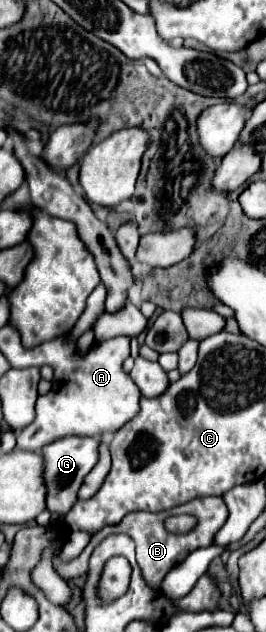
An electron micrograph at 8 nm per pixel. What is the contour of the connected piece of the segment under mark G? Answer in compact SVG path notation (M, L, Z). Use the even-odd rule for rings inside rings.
M66 437L64 441L54 441L52 445L46 445L42 449L42 455L46 459L44 467L44 481L46 481L46 503L50 513L66 515L72 505L76 503L78 489L84 481L84 477L90 473L90 469L98 463L98 445L100 439L96 437Z

